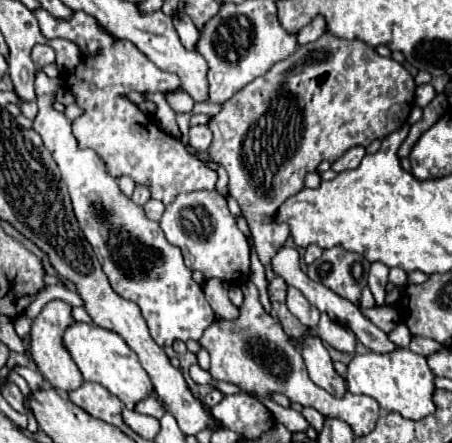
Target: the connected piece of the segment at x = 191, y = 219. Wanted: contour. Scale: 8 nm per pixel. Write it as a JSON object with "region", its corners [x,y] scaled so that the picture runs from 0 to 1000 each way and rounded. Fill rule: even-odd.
{"region":[[[476,429],[396,438],[365,470],[352,506],[365,537],[400,560],[414,605],[440,609],[454,628],[485,628],[515,641],[551,628],[551,551],[524,515],[502,470],[502,451]]]}

